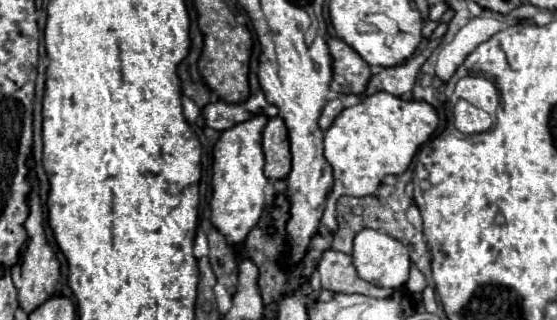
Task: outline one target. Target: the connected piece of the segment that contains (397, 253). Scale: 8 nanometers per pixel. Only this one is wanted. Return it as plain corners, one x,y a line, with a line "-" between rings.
373,229
359,231
353,241
351,257
353,257
353,265
357,269
357,275
377,287
403,287
405,281
409,279
409,265
411,265
409,249
401,241
389,237
381,231
373,231

